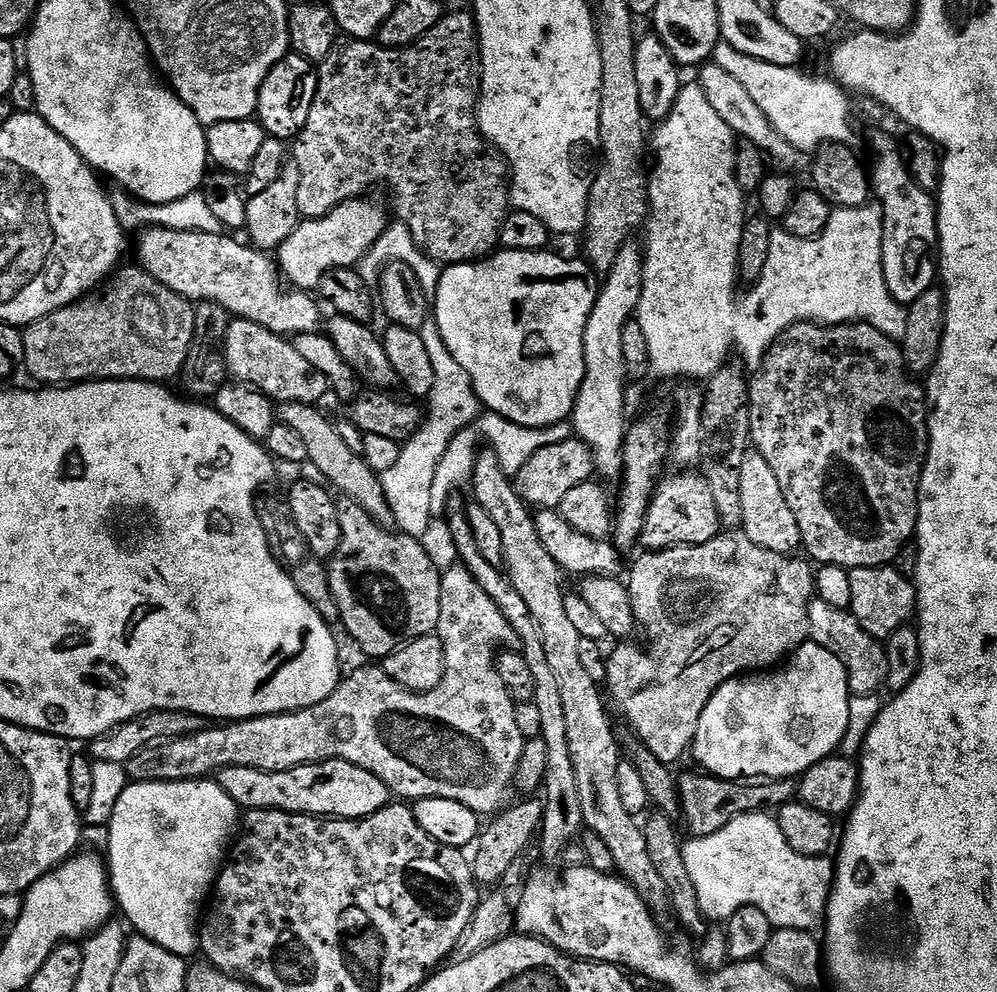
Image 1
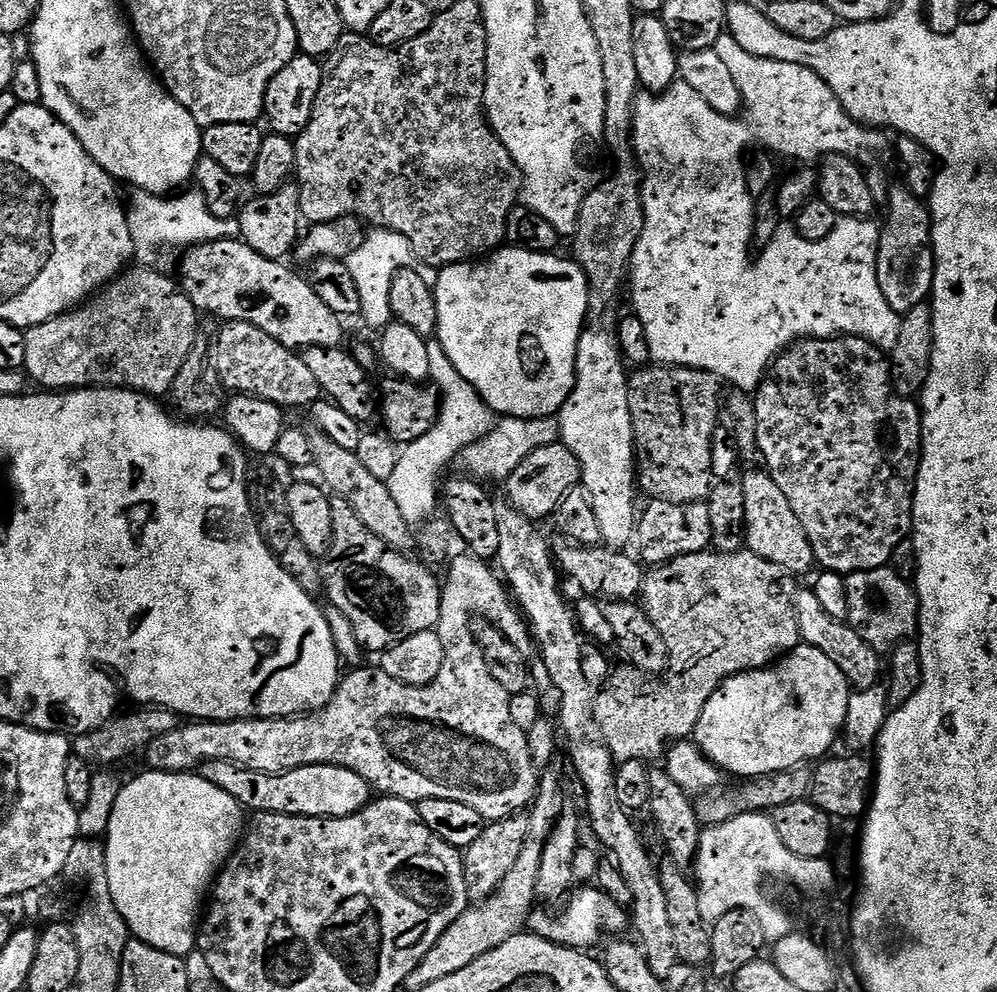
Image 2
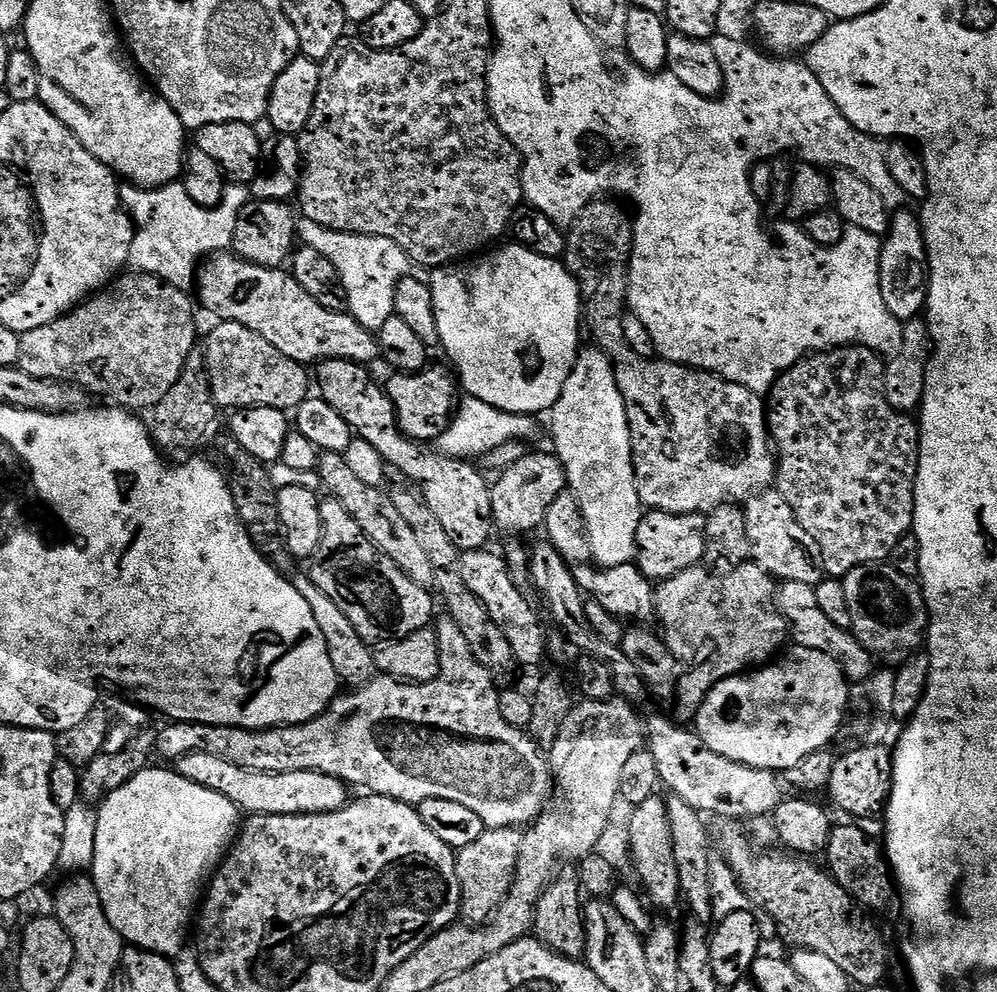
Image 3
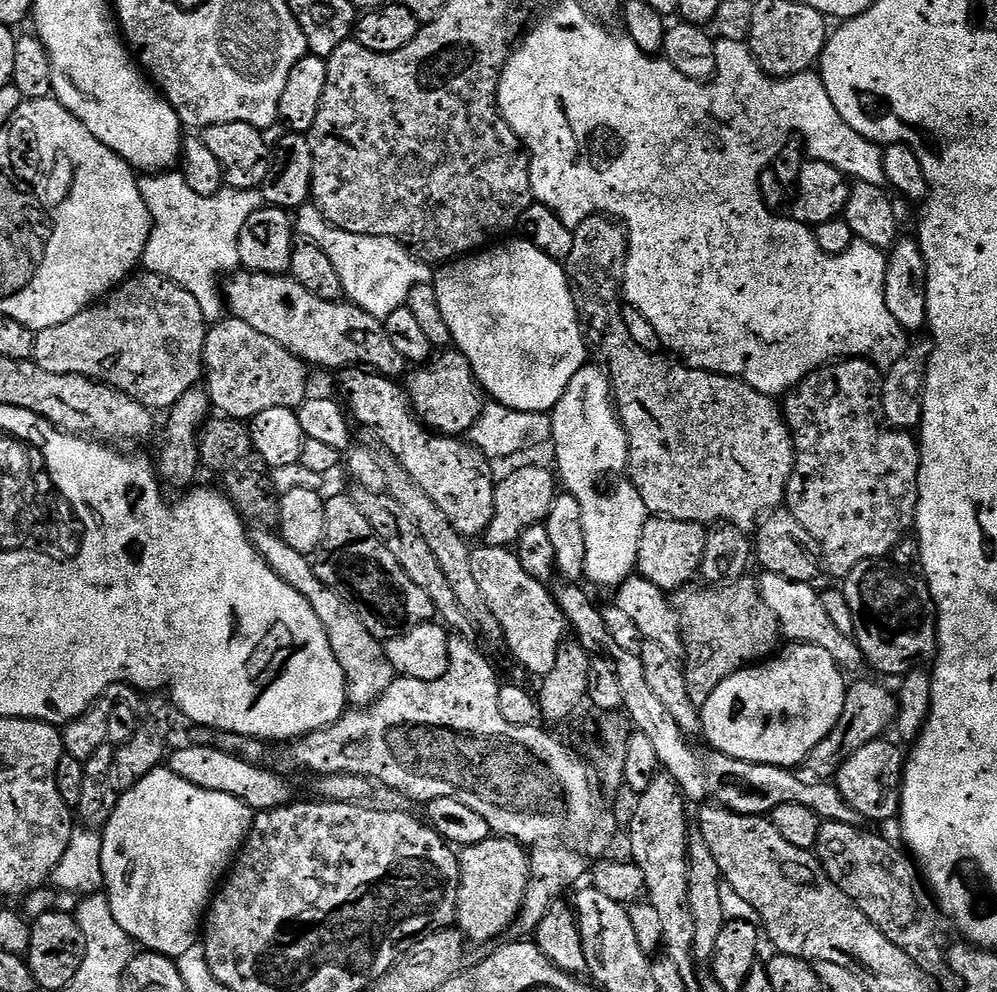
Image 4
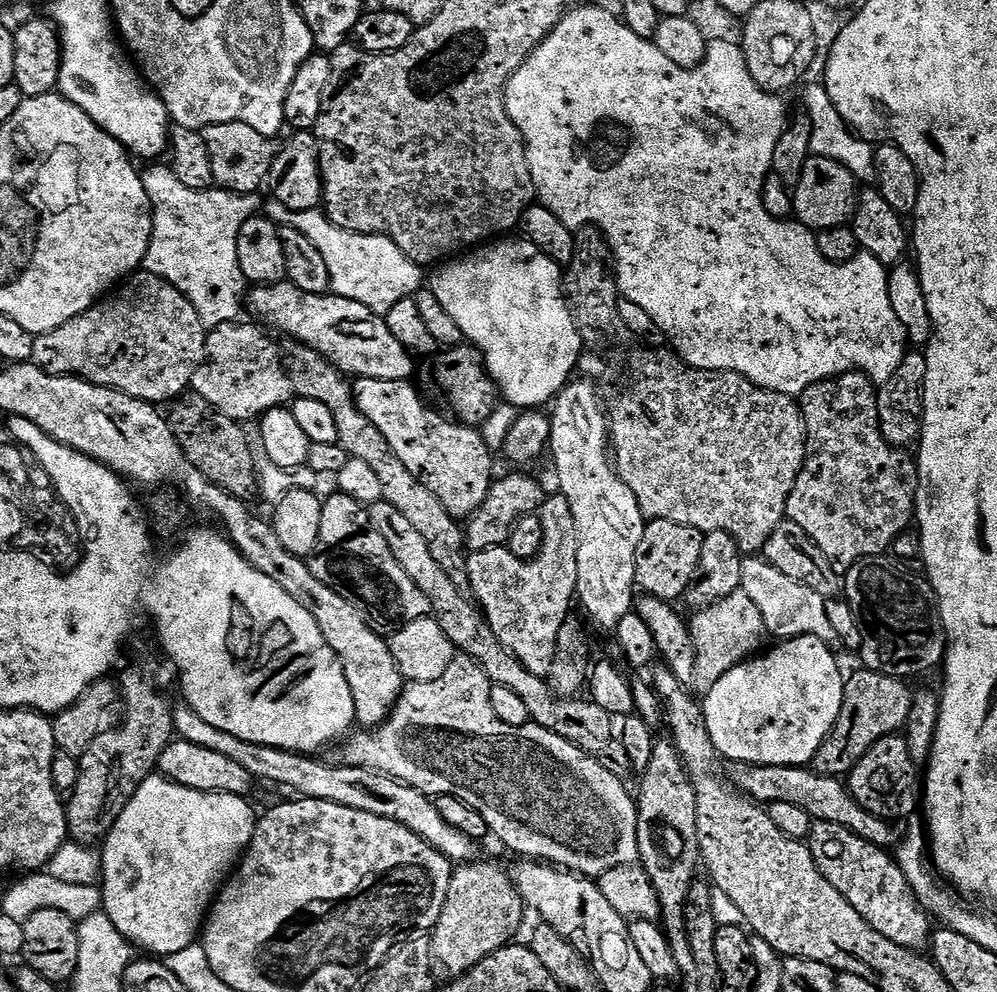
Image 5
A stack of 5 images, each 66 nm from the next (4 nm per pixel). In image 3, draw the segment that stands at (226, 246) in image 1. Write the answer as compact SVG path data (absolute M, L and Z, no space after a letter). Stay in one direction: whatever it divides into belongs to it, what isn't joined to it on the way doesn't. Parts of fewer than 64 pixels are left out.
M221 251L203 261L198 272L199 284L202 308L204 303L205 310L220 316L216 318L221 321L233 320L262 334L266 342L299 364L352 360L368 366L371 360L381 359L380 342L373 329L363 328L347 311L335 312L319 304L296 281L295 275L283 267L268 268L231 251Z

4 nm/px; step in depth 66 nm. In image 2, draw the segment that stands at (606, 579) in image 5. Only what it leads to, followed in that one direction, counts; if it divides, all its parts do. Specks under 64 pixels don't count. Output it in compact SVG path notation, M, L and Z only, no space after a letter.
M585 327L578 342L576 385L558 413L560 440L578 458L582 487L598 514L601 541L617 550L633 543L638 523L638 453L628 401L629 375L619 339L600 328Z

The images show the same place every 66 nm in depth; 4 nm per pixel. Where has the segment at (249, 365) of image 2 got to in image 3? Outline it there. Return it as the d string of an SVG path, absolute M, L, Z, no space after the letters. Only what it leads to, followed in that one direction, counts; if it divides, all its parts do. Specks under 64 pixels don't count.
M226 320L217 325L208 336L206 369L221 409L239 410L253 406L274 406L295 410L303 400L309 399L309 369L305 365L286 358L286 354L282 354L273 344L266 342L262 334L238 322Z

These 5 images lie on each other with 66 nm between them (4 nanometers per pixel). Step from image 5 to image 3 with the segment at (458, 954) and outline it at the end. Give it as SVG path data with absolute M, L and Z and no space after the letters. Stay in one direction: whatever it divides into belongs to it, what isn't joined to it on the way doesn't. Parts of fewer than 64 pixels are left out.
M494 828L485 829L477 842L457 851L456 869L460 884L461 913L472 924L488 922L503 905L509 894L521 856L521 829Z

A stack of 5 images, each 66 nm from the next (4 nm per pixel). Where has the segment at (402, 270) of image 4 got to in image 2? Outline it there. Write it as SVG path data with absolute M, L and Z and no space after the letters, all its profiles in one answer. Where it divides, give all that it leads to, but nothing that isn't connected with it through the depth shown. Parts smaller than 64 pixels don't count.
M372 230L369 233L369 236L367 233L361 239L360 245L347 256L346 263L350 270L350 278L354 278L354 286L358 286L358 298L362 298L359 319L361 321L365 320L370 327L376 328L375 330L383 330L394 319L392 315L392 283L394 282L394 274L400 268L416 268L418 261L410 242L406 238L402 238L400 232Z

